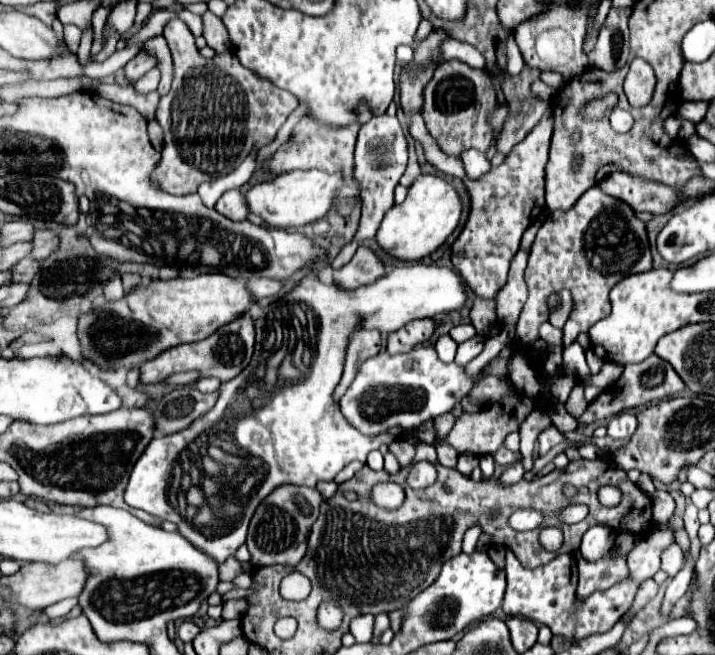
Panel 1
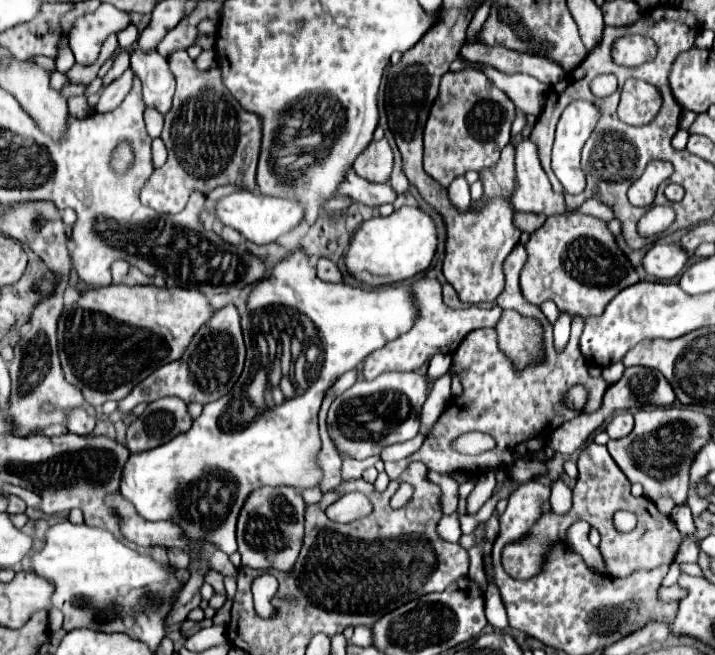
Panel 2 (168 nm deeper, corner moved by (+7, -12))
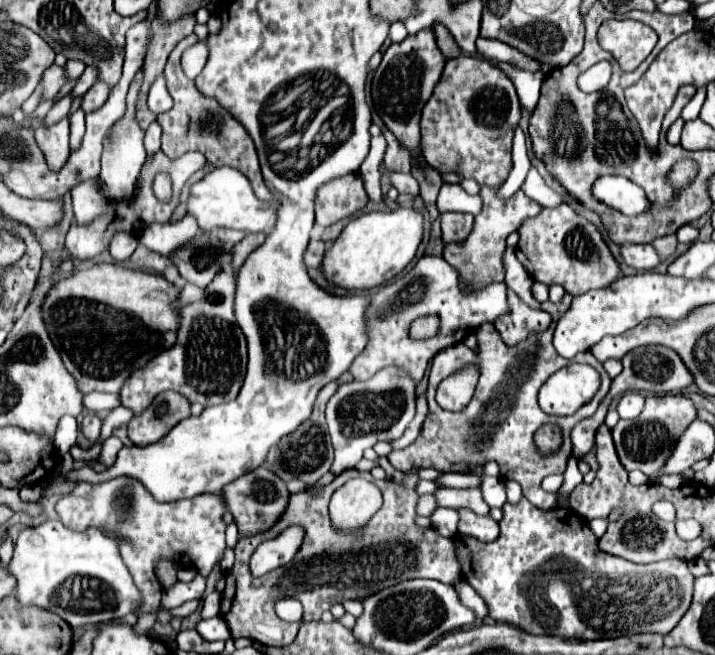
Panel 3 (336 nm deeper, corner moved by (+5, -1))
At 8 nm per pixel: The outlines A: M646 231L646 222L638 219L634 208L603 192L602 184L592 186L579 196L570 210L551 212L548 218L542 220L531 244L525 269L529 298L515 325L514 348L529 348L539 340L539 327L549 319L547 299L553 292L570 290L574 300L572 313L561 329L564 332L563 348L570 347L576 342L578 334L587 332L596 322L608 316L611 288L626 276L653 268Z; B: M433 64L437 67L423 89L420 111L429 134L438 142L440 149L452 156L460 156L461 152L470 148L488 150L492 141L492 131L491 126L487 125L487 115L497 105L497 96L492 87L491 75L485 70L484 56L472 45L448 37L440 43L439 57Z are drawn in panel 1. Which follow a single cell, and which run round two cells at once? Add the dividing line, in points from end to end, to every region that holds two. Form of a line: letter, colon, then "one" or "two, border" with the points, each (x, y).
A: one
B: two, border (436, 64), (453, 58), (463, 61), (472, 67), (484, 69)

